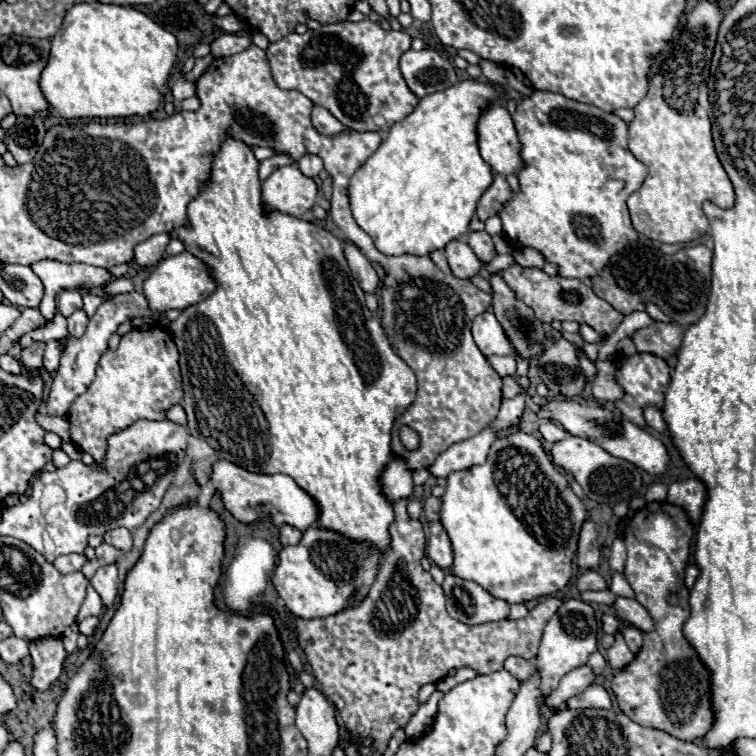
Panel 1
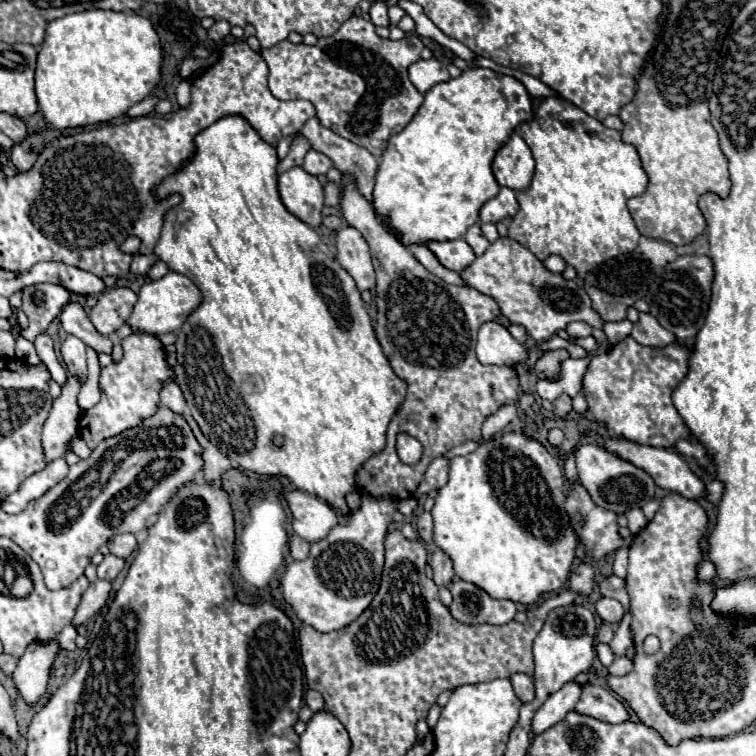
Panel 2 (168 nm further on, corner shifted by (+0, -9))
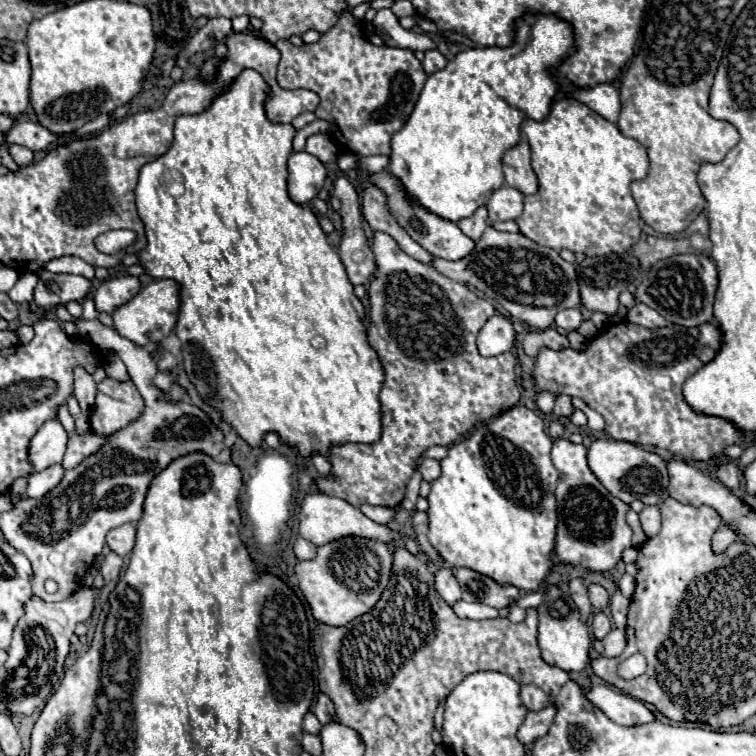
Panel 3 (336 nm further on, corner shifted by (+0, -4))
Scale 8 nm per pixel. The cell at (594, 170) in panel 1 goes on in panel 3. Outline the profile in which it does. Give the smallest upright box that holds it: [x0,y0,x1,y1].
[516,97,646,257]

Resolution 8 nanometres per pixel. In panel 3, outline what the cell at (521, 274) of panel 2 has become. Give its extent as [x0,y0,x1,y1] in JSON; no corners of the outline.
[432,227,580,329]

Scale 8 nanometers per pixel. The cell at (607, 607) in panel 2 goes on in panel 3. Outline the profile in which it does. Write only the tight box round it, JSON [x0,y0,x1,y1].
[588,583,610,611]

